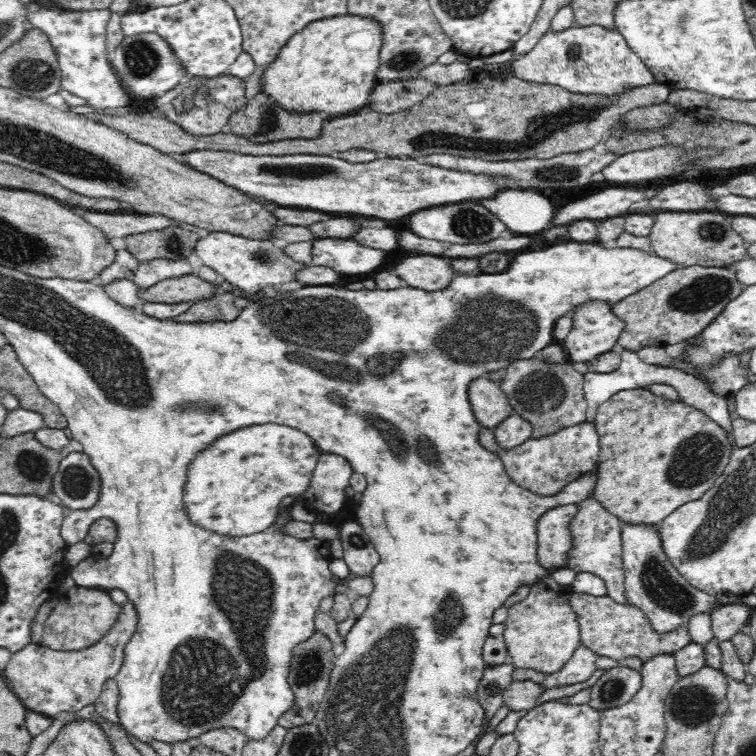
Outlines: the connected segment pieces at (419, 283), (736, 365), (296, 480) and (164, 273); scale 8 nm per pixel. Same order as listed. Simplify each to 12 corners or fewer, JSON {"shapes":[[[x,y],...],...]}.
{"shapes":[[[404,258],[393,272],[408,287],[434,292],[455,271],[446,258]],[[729,355],[705,374],[710,389],[735,395],[747,381],[749,368]],[[275,422],[222,434],[185,472],[190,524],[240,538],[308,492],[322,451]],[[188,259],[142,261],[134,284],[146,288],[169,278],[195,274]]]}

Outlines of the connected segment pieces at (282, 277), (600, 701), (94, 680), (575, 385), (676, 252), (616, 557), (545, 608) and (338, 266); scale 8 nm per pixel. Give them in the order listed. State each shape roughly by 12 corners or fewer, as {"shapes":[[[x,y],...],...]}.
{"shapes":[[[210,232],[200,262],[255,294],[303,264],[277,241]],[[618,666],[590,686],[599,713],[624,706],[641,687],[639,671]],[[132,601],[100,642],[28,644],[1,672],[30,711],[94,704],[138,626]],[[519,359],[500,383],[533,438],[587,422],[571,362]],[[655,213],[654,254],[680,266],[747,256],[730,216]],[[593,496],[567,523],[563,568],[626,602],[621,520]],[[546,576],[508,608],[515,667],[549,675],[581,645],[568,585]],[[318,238],[311,265],[346,280],[374,271],[386,252],[356,240]]]}

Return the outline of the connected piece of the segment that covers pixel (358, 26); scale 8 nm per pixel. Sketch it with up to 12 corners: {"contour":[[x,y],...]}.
{"contour":[[309,22],[266,68],[262,92],[327,118],[380,84],[382,23]]}

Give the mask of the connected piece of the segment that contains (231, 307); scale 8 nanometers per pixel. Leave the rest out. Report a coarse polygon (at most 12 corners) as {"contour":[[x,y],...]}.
{"contour":[[216,293],[196,301],[173,322],[235,319],[236,296]]}

